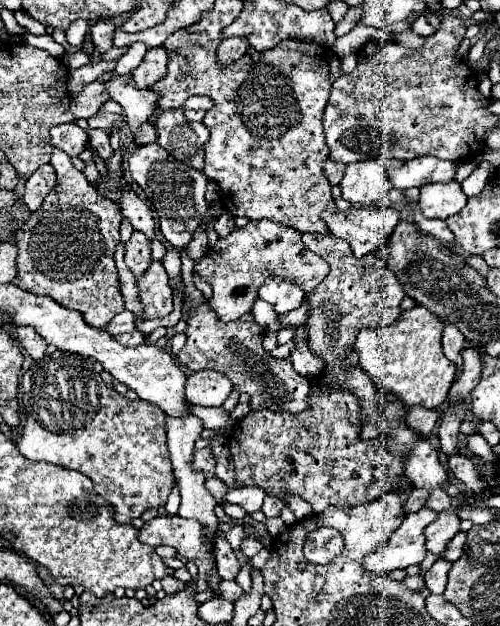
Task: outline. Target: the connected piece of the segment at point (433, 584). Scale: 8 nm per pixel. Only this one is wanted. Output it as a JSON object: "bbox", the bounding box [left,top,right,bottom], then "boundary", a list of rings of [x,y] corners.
{"bbox":[426,559,452,595],"boundary":[[[438,559],[426,573],[426,587],[430,589],[430,593],[436,593],[436,595],[442,595],[444,589],[446,589],[446,583],[448,583],[448,571],[450,571],[452,563],[446,561],[446,559]]]}

